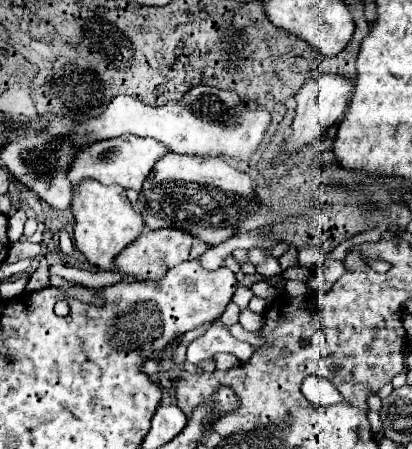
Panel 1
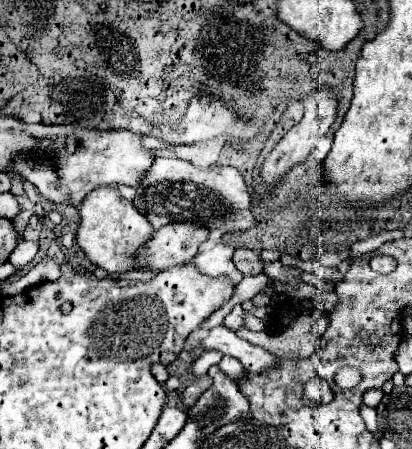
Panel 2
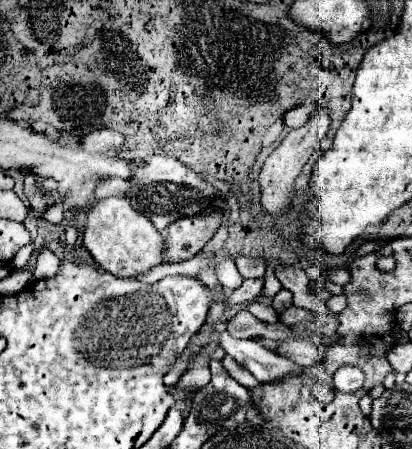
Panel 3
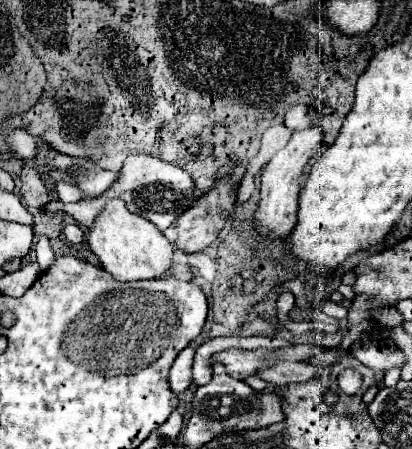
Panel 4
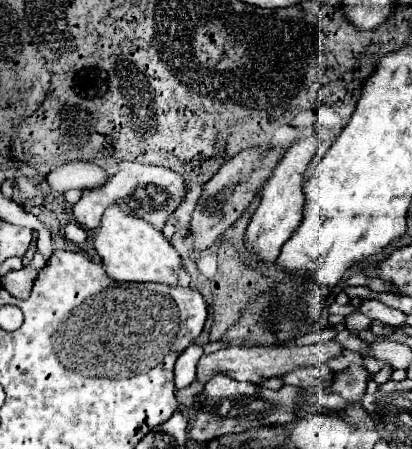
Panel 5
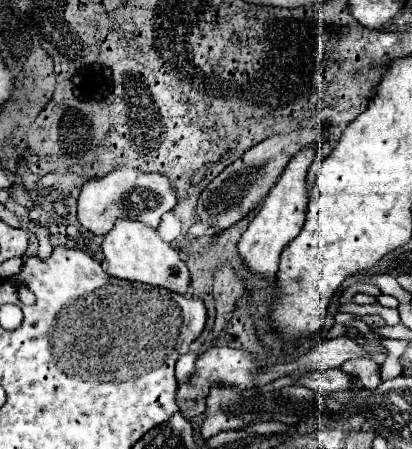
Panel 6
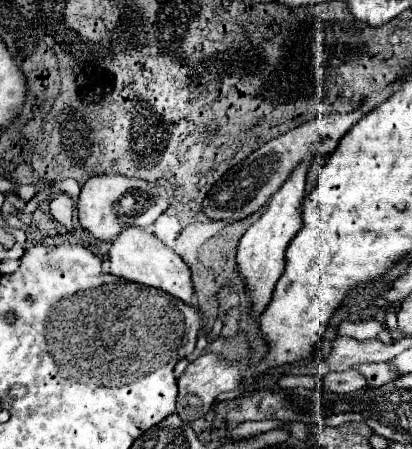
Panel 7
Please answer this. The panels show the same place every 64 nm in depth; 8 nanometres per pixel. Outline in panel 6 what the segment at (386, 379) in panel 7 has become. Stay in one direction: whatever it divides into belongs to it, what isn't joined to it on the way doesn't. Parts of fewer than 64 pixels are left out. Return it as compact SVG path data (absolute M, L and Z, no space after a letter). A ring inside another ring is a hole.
M366 358L352 360L352 362L345 362L341 366L342 371L360 376L360 382L362 382L364 388L369 390L375 390L381 383L381 368L382 366L380 366L378 362L374 362L374 360L366 360Z

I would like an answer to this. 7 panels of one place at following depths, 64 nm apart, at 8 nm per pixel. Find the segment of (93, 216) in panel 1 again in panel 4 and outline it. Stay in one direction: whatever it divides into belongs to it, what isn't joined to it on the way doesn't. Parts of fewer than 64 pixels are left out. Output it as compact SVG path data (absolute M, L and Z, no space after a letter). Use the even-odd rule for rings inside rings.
M110 200L106 208L96 218L94 226L88 232L90 250L100 258L102 268L120 282L132 280L154 280L166 278L172 266L174 246L166 240L166 236L146 218L132 214L122 200Z

